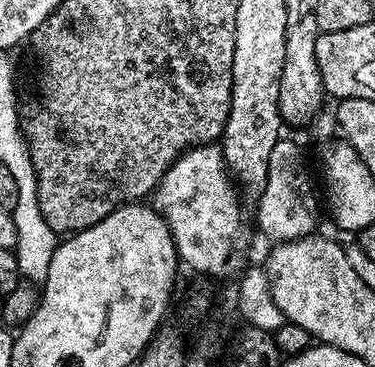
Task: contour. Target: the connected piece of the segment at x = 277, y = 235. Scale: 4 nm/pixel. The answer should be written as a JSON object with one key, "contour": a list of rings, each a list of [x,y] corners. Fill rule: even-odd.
{"contour":[[[280,138],[277,146],[273,146],[273,154],[269,154],[269,170],[265,190],[257,201],[259,207],[259,228],[271,239],[271,242],[290,242],[303,236],[312,235],[316,231],[315,223],[319,220],[319,204],[315,201],[315,192],[311,189],[311,176],[307,173],[307,164],[303,161],[303,152],[287,138]]]}

